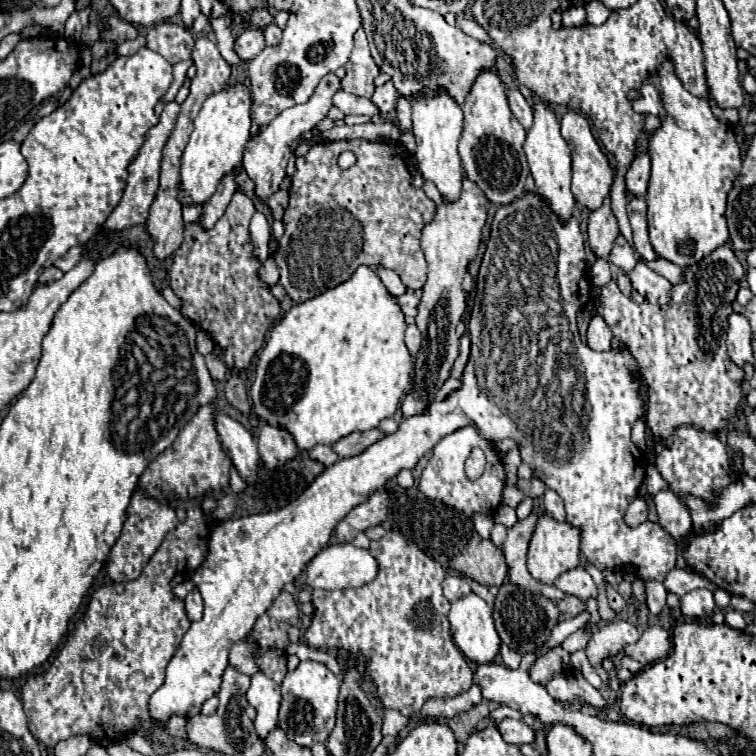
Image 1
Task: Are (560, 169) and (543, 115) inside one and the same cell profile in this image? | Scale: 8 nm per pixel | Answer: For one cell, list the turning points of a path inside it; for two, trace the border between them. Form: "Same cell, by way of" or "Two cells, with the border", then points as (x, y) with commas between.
Same cell, by way of (545, 148)

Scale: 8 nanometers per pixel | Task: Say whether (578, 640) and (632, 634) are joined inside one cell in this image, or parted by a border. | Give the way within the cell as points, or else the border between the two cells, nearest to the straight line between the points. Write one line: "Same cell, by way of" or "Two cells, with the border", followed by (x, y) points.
Two cells, with the border (584, 650), (588, 646), (588, 643), (592, 638), (593, 632), (595, 632), (599, 628), (600, 624)

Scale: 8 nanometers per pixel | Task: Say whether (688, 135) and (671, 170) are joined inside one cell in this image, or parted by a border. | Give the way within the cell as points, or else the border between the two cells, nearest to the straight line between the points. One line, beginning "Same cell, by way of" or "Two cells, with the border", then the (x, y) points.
Same cell, by way of (681, 153)

